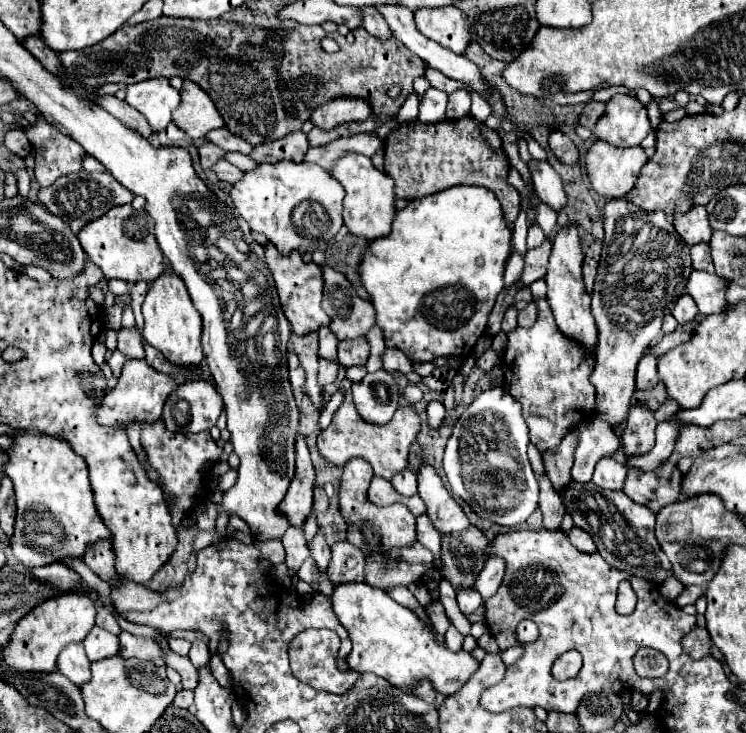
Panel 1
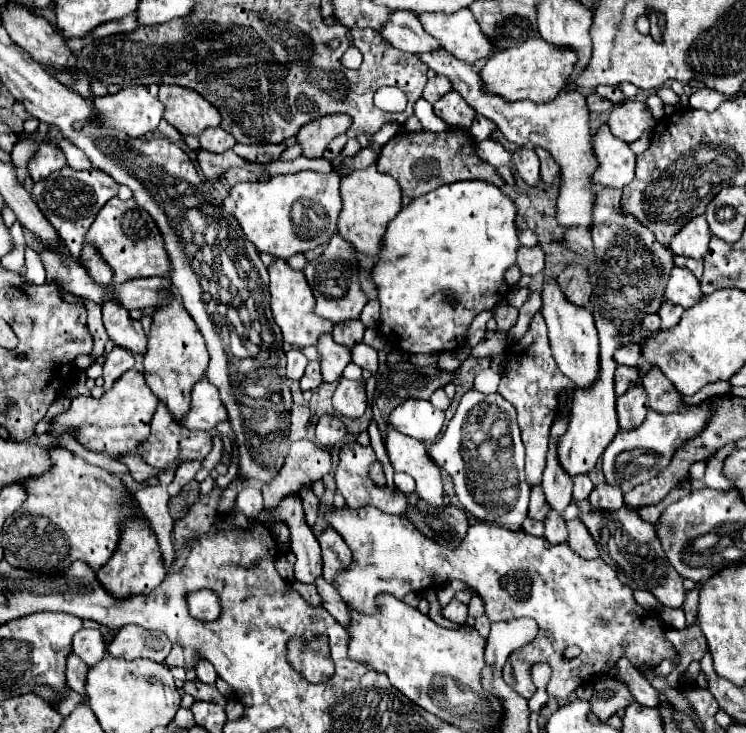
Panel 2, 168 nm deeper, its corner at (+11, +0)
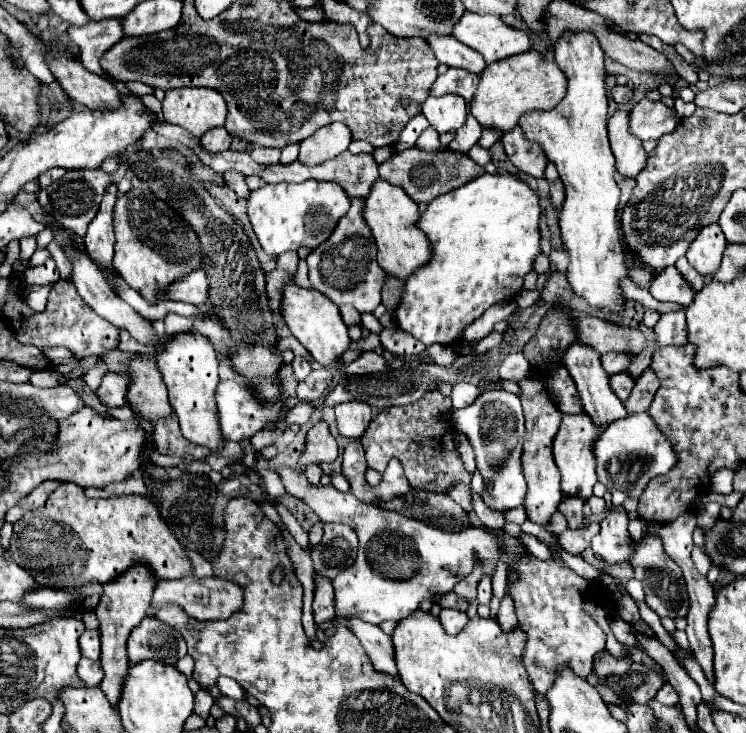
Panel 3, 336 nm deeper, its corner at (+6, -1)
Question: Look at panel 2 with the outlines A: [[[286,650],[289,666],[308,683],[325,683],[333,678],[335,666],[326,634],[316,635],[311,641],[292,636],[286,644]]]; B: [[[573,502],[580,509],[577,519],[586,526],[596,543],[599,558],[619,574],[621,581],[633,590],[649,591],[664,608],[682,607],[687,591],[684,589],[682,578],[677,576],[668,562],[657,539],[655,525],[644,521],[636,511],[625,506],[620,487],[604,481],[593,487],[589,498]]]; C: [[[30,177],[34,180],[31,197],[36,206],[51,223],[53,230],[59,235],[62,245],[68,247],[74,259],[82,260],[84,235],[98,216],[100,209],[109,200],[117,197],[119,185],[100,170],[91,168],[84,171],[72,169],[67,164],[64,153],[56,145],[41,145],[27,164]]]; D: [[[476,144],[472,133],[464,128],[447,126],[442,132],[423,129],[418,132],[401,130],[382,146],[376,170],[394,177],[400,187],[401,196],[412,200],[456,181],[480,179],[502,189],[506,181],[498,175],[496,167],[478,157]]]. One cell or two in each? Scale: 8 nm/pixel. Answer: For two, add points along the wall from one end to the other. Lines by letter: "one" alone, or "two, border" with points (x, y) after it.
A: one
B: two, border (589, 498), (590, 504), (595, 509), (615, 509), (619, 506), (624, 506)
C: two, border (66, 163), (46, 178), (34, 182)
D: one

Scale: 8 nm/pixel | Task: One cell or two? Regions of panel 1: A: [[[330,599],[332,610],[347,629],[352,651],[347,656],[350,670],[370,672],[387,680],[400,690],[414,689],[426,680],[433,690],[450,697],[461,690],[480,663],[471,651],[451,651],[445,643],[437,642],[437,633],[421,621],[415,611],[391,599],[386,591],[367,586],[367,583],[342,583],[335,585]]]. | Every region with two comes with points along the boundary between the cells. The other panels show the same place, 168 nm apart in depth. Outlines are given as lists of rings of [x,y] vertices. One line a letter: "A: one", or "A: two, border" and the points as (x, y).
A: one

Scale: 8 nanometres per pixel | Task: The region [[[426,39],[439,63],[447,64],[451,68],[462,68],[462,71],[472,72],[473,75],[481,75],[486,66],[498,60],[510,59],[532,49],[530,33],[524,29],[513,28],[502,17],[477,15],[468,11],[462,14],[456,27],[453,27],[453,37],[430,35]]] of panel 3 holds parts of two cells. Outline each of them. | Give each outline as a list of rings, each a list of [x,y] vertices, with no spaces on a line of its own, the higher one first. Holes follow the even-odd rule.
[[[465,11],[462,18],[453,27],[453,37],[459,42],[473,48],[481,53],[485,62],[489,65],[498,62],[498,60],[510,59],[515,55],[522,55],[532,49],[532,39],[530,33],[524,29],[513,28],[506,24],[504,18],[493,15],[477,15],[477,13]]]
[[[430,35],[426,39],[439,63],[451,68],[462,68],[462,71],[472,72],[473,75],[481,75],[488,66],[481,53],[462,44],[455,37]]]

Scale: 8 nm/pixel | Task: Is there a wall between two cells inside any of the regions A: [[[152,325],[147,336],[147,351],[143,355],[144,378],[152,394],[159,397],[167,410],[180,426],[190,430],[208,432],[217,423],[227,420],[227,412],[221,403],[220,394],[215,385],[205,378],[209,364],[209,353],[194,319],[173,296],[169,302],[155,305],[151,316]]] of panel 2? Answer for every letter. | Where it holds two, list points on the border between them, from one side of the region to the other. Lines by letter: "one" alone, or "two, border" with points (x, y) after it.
A: two, border (204, 378), (200, 378), (191, 387), (188, 408), (177, 420)

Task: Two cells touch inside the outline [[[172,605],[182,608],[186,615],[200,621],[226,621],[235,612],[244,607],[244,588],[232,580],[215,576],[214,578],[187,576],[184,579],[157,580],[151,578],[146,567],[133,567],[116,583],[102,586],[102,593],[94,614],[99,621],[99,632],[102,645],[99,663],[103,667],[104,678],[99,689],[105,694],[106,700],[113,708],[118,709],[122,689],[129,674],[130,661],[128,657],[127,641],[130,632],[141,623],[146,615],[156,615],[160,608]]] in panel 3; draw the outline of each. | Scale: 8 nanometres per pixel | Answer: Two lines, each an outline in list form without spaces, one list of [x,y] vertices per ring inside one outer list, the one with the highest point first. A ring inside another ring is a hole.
[[[138,566],[125,572],[120,579],[116,580],[116,583],[102,586],[101,598],[94,610],[94,614],[96,614],[99,621],[98,629],[102,645],[98,662],[104,671],[104,678],[98,687],[105,694],[106,700],[109,700],[113,708],[118,709],[123,685],[129,674],[130,661],[127,641],[130,632],[148,615],[150,601],[153,598],[157,581],[157,579],[151,578],[151,573],[146,567]]]
[[[187,576],[184,579],[158,580],[154,588],[153,598],[150,601],[148,615],[156,615],[160,608],[172,605],[182,608],[186,615],[200,621],[226,621],[235,612],[244,607],[244,588],[232,580],[215,576],[214,578]]]

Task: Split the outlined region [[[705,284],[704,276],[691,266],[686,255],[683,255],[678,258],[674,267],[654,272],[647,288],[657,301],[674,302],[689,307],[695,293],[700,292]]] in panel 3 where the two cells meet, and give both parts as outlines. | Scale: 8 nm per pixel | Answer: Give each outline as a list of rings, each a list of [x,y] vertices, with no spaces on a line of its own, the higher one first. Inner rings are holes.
[[[686,255],[679,257],[674,267],[681,273],[681,276],[684,276],[689,287],[693,289],[695,293],[700,292],[703,286],[705,286],[706,279],[704,279],[704,276],[701,276],[701,274],[689,264]]]
[[[676,267],[662,268],[661,271],[654,272],[647,288],[655,300],[674,302],[684,307],[689,307],[695,296],[695,291],[689,287]]]

